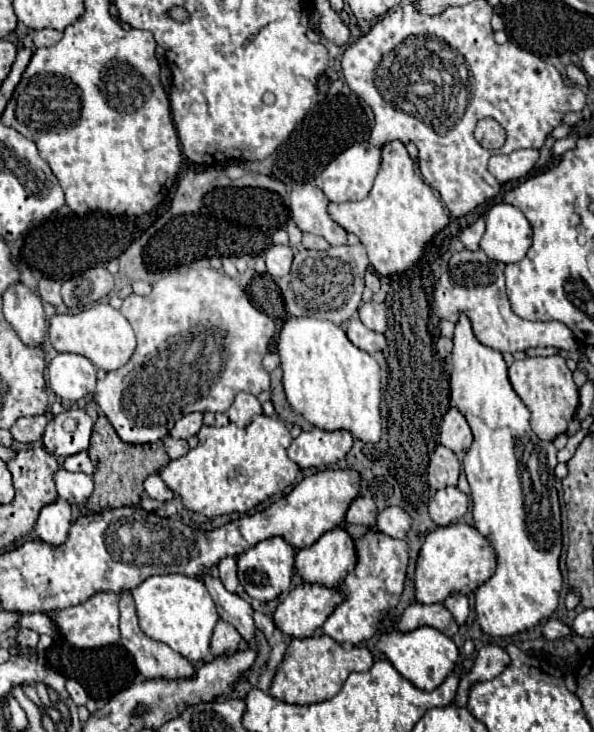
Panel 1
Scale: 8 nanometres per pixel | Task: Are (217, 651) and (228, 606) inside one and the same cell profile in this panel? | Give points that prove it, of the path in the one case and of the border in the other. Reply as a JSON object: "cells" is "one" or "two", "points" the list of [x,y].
{"cells":"two","points":[[221,618],[226,623],[234,626],[234,629],[243,637],[244,643]]}

